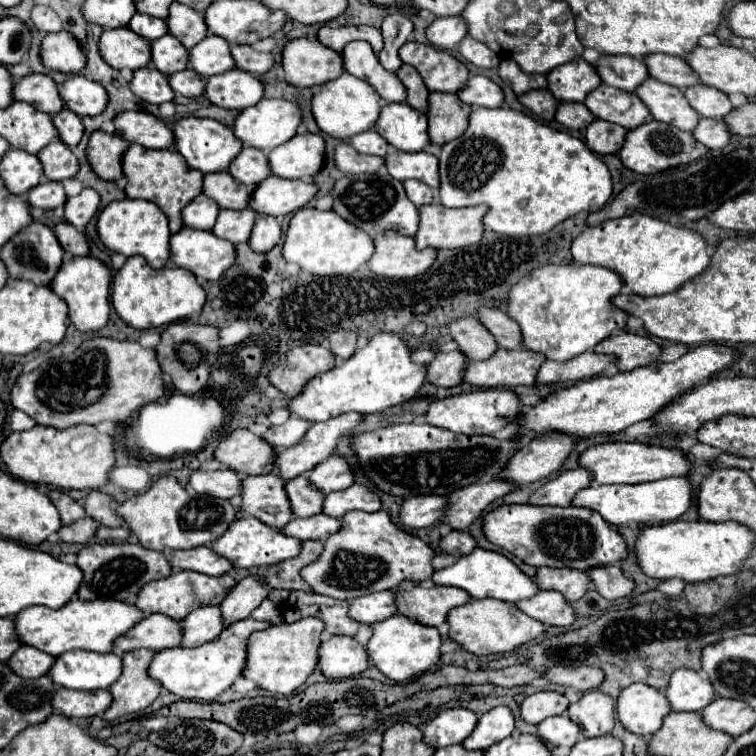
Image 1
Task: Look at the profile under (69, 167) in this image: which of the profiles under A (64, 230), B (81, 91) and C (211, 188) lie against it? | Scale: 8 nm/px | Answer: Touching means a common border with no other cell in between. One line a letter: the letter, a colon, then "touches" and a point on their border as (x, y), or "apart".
A: apart
B: apart
C: apart

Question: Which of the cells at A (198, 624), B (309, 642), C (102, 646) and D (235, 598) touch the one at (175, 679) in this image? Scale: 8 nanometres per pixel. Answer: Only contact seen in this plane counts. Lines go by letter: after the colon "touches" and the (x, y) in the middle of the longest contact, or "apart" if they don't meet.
A: touches (204, 642)
B: touches (246, 648)
C: apart
D: touches (238, 620)

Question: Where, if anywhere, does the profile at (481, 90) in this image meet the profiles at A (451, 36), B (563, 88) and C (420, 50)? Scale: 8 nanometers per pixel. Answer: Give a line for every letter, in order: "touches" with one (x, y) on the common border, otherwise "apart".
A: apart
B: apart
C: touches (463, 85)

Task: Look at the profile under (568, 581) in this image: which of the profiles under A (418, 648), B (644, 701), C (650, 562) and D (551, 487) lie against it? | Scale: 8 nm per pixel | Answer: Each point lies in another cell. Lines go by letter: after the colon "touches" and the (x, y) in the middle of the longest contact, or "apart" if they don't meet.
A: apart
B: apart
C: apart
D: apart

